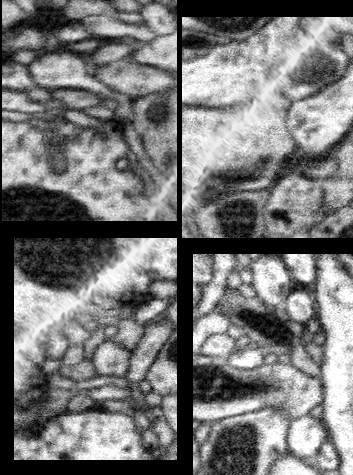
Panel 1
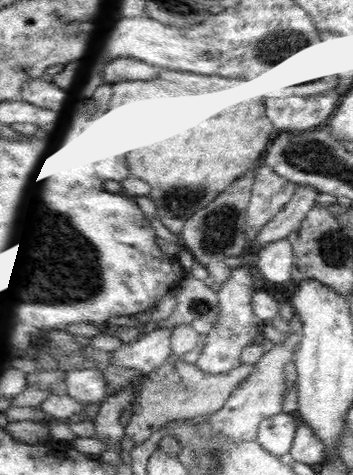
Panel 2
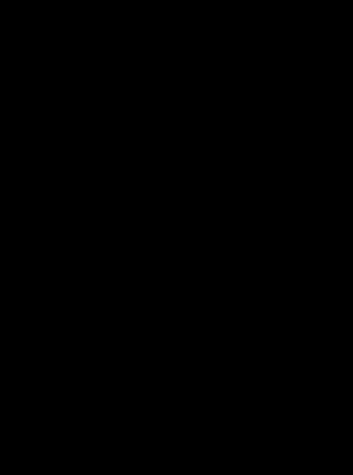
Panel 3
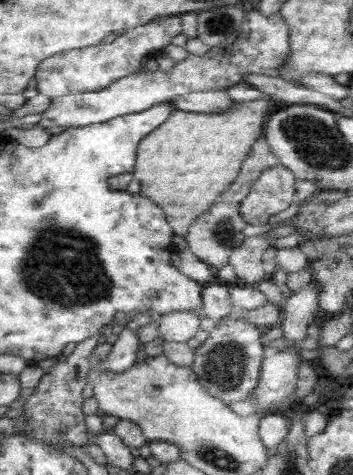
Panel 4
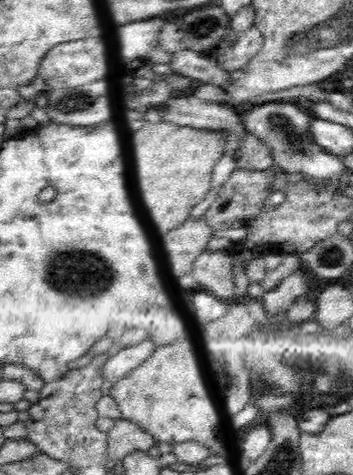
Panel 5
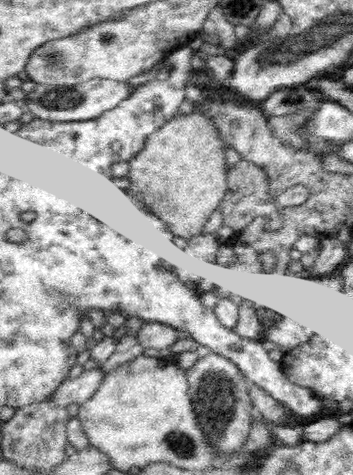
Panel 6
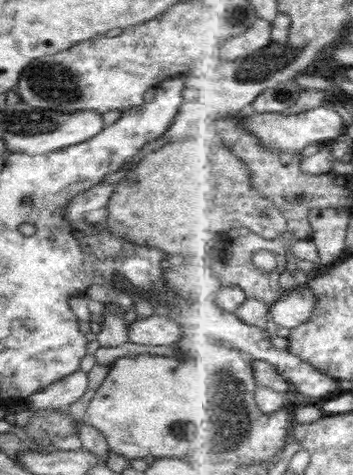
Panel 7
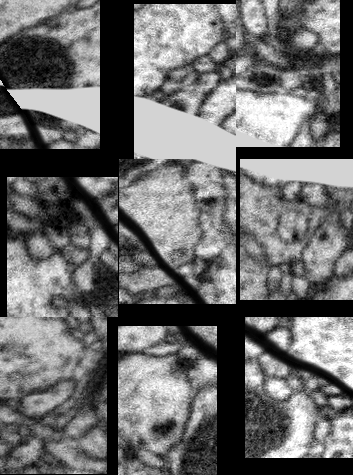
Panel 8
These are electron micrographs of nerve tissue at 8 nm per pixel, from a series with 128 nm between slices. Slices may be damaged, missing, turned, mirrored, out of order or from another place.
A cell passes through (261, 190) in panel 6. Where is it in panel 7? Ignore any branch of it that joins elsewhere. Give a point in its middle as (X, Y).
(239, 204)

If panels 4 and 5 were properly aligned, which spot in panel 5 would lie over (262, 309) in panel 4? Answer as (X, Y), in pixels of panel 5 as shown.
(232, 317)

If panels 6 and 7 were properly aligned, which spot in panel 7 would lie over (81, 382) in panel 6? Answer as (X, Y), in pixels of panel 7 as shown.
(89, 375)

